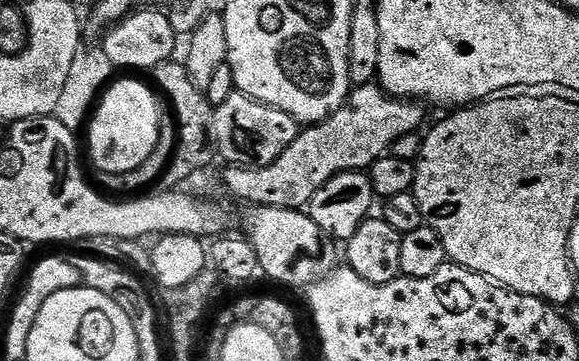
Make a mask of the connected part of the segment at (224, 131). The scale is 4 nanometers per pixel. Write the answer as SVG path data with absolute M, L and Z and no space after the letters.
M231 90L231 95L222 104L213 108L210 116L210 134L212 143L230 165L240 167L256 167L264 163L276 161L288 145L298 135L300 124L293 115L284 113L267 103L256 101L243 95L241 91Z

